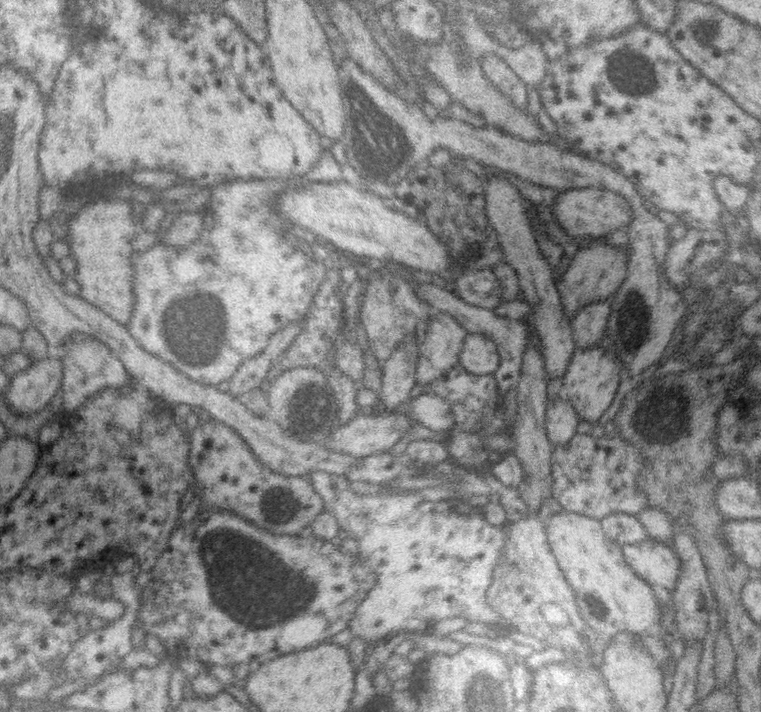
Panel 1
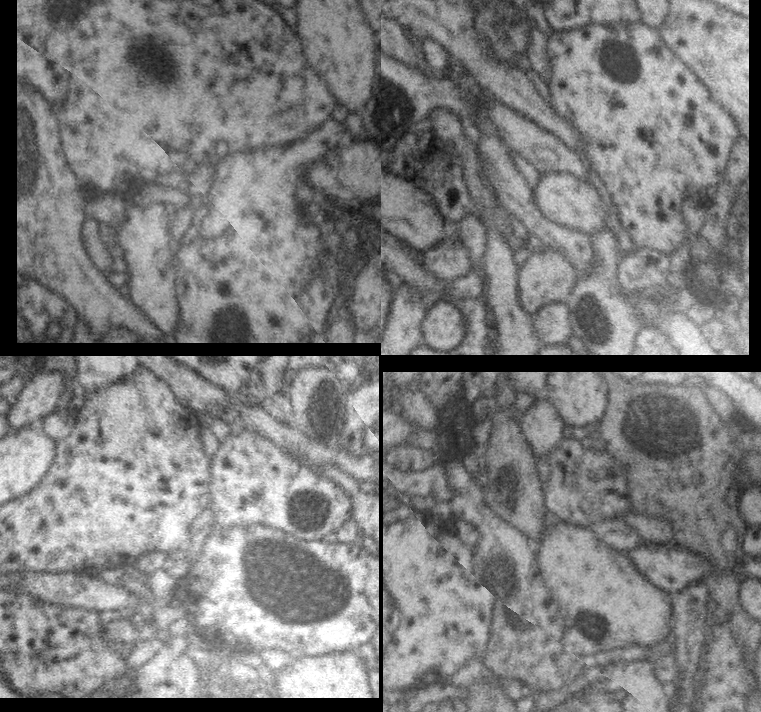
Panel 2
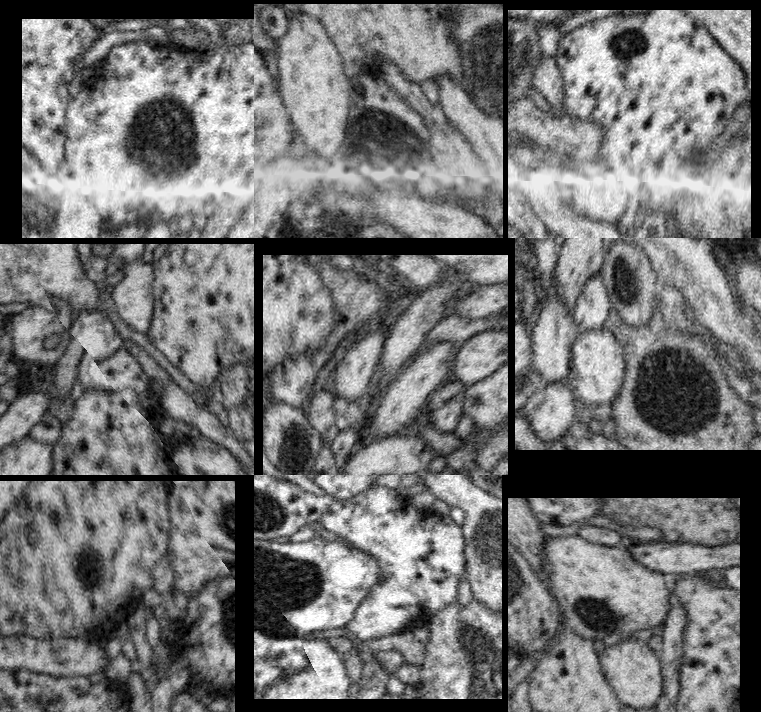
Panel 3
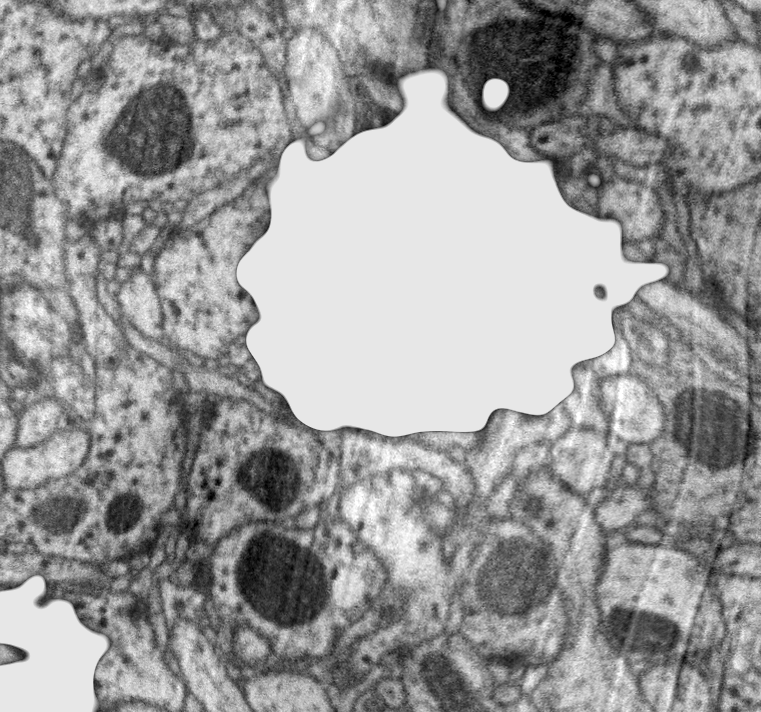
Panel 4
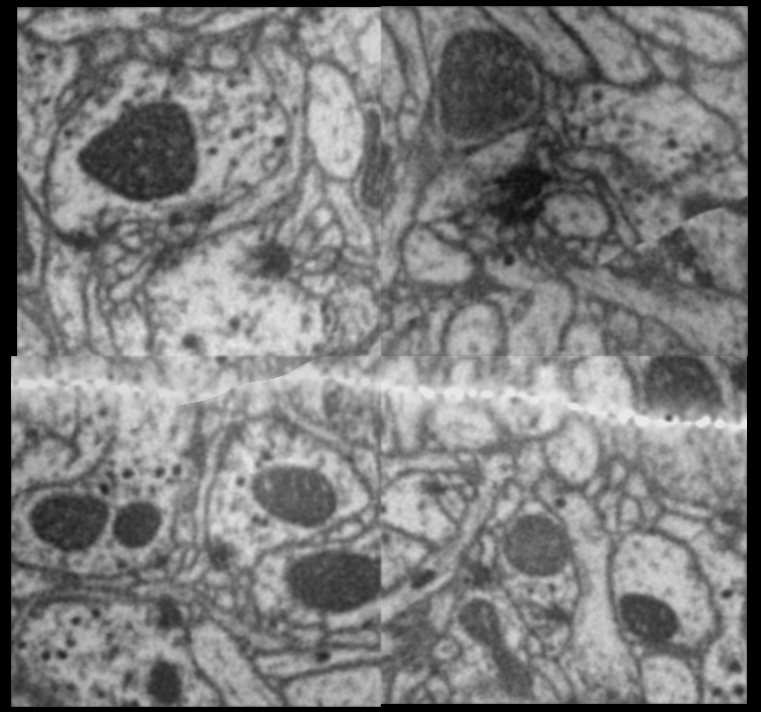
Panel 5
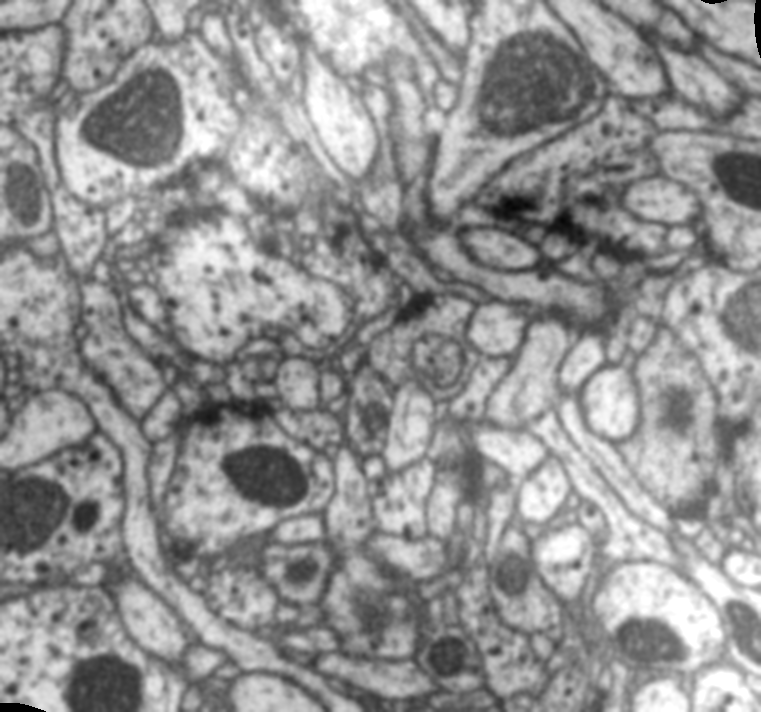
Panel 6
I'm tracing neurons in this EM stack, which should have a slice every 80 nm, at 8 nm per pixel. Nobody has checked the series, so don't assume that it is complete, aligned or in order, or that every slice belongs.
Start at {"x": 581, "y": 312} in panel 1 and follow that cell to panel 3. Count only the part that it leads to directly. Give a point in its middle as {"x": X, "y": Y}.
{"x": 592, "y": 307}

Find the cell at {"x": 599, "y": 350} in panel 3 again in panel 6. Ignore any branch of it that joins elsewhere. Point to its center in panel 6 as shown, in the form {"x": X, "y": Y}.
{"x": 611, "y": 407}

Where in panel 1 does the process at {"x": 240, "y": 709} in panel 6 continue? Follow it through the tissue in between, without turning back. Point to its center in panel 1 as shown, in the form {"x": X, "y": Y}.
{"x": 306, "y": 690}

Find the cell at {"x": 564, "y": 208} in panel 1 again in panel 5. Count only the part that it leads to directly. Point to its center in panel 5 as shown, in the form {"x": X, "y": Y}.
{"x": 571, "y": 214}

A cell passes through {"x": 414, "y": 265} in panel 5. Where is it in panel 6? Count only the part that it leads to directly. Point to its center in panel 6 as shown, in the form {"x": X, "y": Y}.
{"x": 500, "y": 249}

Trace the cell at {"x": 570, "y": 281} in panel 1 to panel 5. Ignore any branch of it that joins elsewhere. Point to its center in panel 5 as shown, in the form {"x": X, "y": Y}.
{"x": 533, "y": 317}

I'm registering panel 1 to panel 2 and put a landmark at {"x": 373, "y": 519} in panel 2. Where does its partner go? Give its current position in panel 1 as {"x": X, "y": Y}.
{"x": 359, "y": 514}

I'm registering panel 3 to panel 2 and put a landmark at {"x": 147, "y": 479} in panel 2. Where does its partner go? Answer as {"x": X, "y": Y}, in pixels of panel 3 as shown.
{"x": 115, "y": 502}

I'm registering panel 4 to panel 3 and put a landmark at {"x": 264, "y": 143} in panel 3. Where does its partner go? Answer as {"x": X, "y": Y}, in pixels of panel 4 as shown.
{"x": 274, "y": 142}

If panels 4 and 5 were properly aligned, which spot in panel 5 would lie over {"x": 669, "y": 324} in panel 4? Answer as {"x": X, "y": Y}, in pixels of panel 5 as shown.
{"x": 644, "y": 299}

